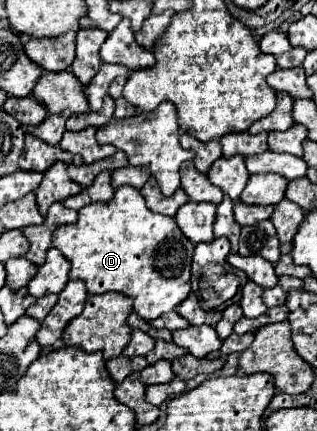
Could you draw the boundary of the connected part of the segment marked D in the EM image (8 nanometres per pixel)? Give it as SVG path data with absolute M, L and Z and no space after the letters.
M132 186L116 188L114 196L108 202L86 204L78 210L78 222L62 224L52 234L52 246L58 248L64 258L72 264L70 280L84 280L88 294L120 292L132 298L132 312L150 322L176 308L190 294L190 264L194 254L194 242L190 242L176 220L164 214L154 214L146 208L140 190Z

